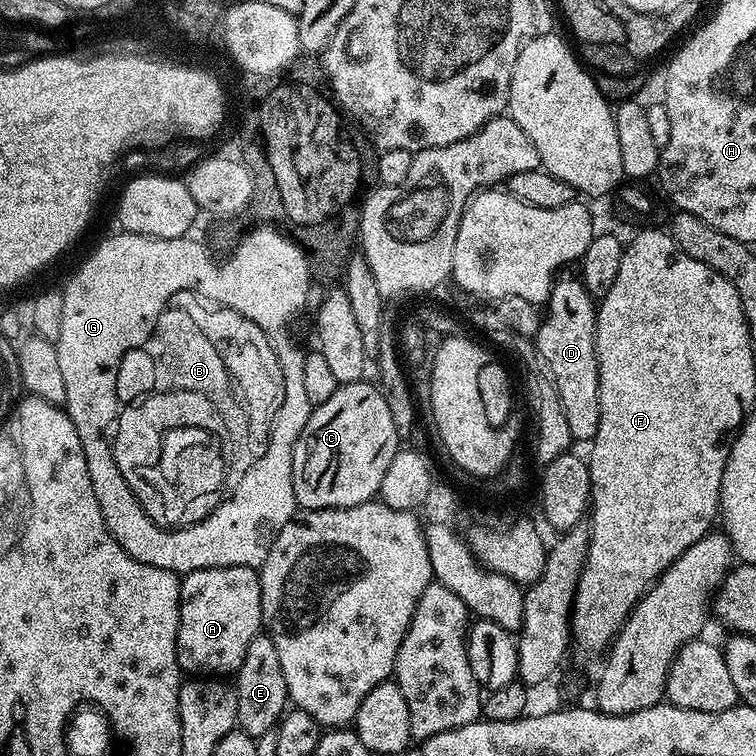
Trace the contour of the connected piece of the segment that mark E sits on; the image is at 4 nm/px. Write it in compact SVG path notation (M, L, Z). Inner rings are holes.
M267 634L256 636L250 646L246 646L246 658L242 658L242 666L234 673L234 687L238 702L236 722L239 731L257 738L279 725L290 701L286 678L282 678L282 662L278 662L278 649Z

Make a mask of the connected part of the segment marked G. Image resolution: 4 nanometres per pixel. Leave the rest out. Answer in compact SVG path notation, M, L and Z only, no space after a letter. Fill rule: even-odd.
M263 226L253 228L247 233L236 245L234 251L225 259L224 265L215 264L213 253L209 251L203 243L192 242L185 238L178 240L159 240L153 236L143 236L142 234L134 234L133 232L117 231L117 236L112 236L109 240L104 240L88 257L84 260L84 265L73 274L68 280L68 285L62 288L64 297L62 298L62 334L58 334L55 340L55 346L58 350L58 363L62 369L62 379L66 381L66 398L64 399L63 407L68 413L70 422L74 422L74 430L78 430L78 442L82 442L82 454L86 454L86 470L90 474L90 486L94 486L94 498L98 498L98 510L102 510L102 518L106 522L106 526L110 530L110 534L118 542L118 546L122 546L122 550L126 550L126 554L130 554L138 562L142 562L146 566L158 566L162 570L170 570L177 574L187 574L194 570L202 570L203 568L225 568L226 566L246 566L247 568L259 569L263 564L270 541L276 537L282 526L286 526L286 522L290 522L293 516L297 515L298 505L296 495L294 494L294 446L298 446L298 438L302 434L302 430L306 430L306 422L312 413L313 404L310 398L306 398L306 389L304 383L304 375L302 374L302 362L304 361L306 352L299 343L292 340L288 328L292 320L299 317L305 311L307 302L307 292L310 285L310 263L309 257L303 247L295 239L289 238L283 231L277 230L272 226ZM182 292L200 293L202 295L216 297L216 300L223 301L223 304L231 305L233 309L238 310L238 314L242 314L246 318L250 318L250 322L258 322L264 327L264 331L268 332L268 336L272 339L272 344L275 345L276 352L279 353L280 362L283 364L285 372L285 384L287 384L286 402L283 404L280 416L277 417L275 428L272 428L271 445L265 450L262 458L258 458L244 470L242 478L231 489L236 495L236 501L224 504L224 508L218 508L209 514L202 522L197 524L189 524L187 528L178 528L175 530L165 530L158 524L153 524L152 519L144 511L144 507L138 502L136 495L130 490L128 480L122 478L122 470L118 470L118 466L114 462L114 450L112 449L112 438L114 429L118 419L118 413L121 411L122 404L115 400L115 384L114 378L117 377L118 366L121 360L129 355L131 348L143 349L148 341L152 338L152 331L156 329L158 318L162 314L162 306L166 302L173 300L173 297L179 296Z

